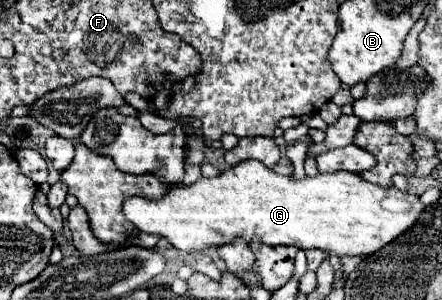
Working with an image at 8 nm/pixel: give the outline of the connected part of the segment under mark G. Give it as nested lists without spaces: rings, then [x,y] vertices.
[[[240,161],[238,165],[228,167],[216,177],[202,177],[192,185],[170,187],[168,193],[160,199],[130,197],[122,205],[128,221],[142,233],[152,233],[168,239],[180,251],[206,251],[220,247],[224,243],[244,239],[260,241],[266,245],[294,245],[298,249],[322,249],[332,251],[338,257],[342,255],[372,255],[382,249],[386,243],[402,235],[408,227],[414,225],[418,215],[424,211],[424,205],[416,195],[398,191],[396,187],[380,187],[360,179],[350,171],[338,173],[318,173],[316,177],[294,179],[292,175],[282,175],[272,169],[266,169],[260,161]]]

